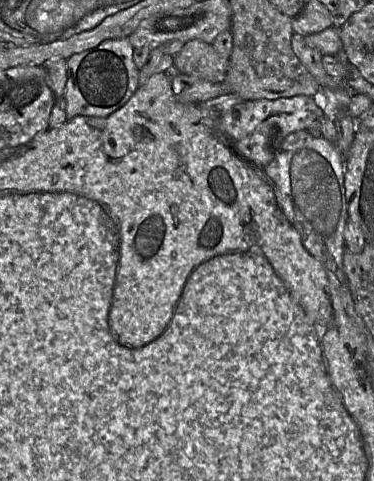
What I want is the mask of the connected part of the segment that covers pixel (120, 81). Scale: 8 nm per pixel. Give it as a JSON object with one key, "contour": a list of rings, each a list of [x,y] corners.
{"contour":[[[128,37],[108,39],[97,47],[67,59],[65,87],[67,120],[77,115],[107,117],[121,108],[139,87],[140,71],[133,59],[134,47]]]}

